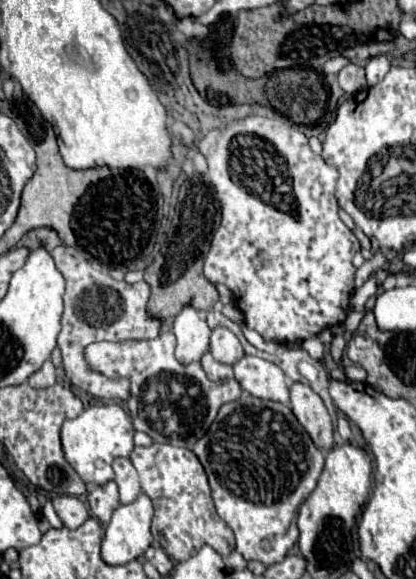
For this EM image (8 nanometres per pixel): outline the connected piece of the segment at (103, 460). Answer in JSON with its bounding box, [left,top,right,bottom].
[62,377,134,485]

